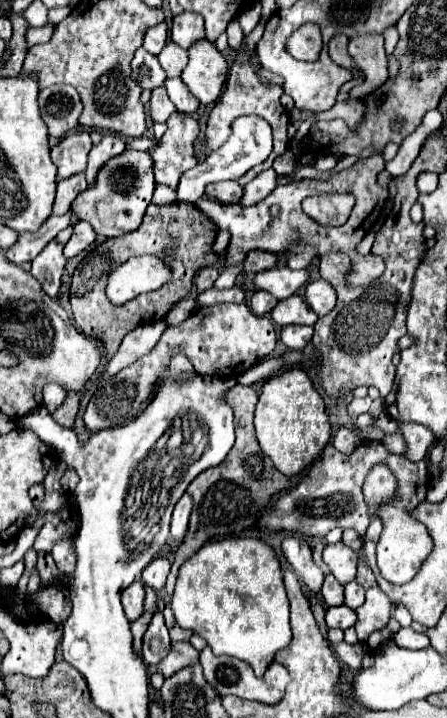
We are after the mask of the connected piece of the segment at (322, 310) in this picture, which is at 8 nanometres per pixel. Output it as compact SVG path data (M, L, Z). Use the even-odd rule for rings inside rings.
M317 280L317 282L307 284L305 298L307 298L309 306L311 306L319 316L329 314L329 312L335 308L335 300L337 300L333 286L331 286L329 282L325 282L325 280Z

